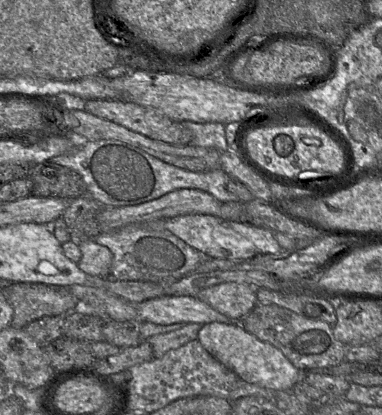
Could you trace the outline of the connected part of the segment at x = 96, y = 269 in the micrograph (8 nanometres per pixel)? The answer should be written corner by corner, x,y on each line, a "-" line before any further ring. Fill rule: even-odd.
87,240
80,244
82,258
79,268
88,275
108,278
111,275
113,253
106,246
95,240

